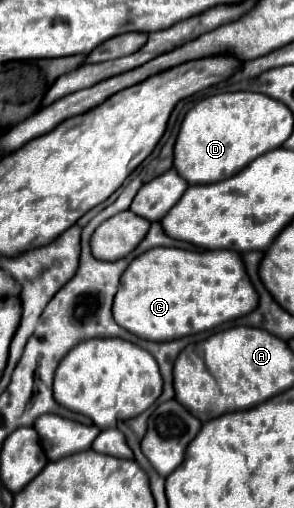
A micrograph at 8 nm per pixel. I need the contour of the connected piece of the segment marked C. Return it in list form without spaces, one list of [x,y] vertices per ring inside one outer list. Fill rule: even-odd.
[[[155,247],[135,257],[121,275],[113,315],[117,325],[149,341],[171,341],[249,315],[259,303],[237,251]]]

